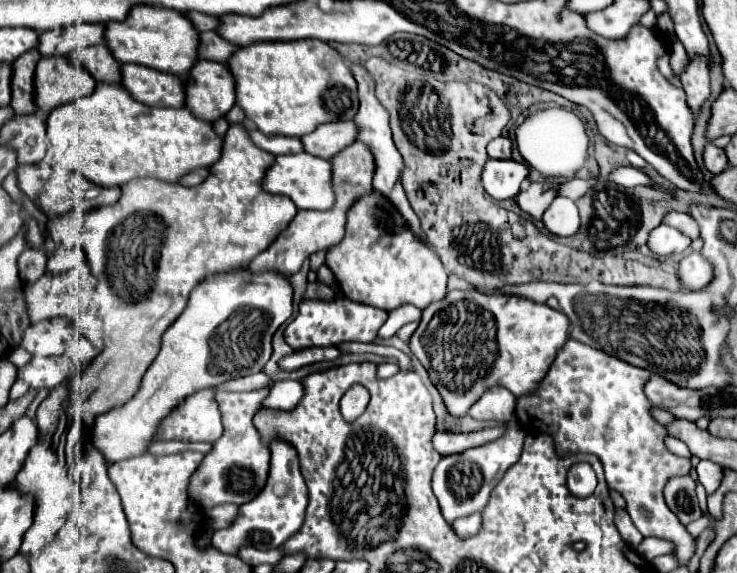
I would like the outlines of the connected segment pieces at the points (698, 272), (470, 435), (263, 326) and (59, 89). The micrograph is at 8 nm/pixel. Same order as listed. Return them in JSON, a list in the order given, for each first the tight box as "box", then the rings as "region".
[{"box":[679,252,713,290],"region":[[[693,252],[679,264],[681,282],[689,290],[703,290],[713,280],[713,266],[701,258],[701,252]]]},{"box":[433,426,505,456],"region":[[[497,426],[497,428],[483,428],[477,432],[467,432],[467,434],[457,434],[457,432],[435,432],[433,436],[433,446],[441,456],[447,454],[459,454],[465,452],[469,448],[487,444],[497,440],[501,434],[505,434],[505,426]]]},{"box":[93,270,293,464],"region":[[[237,270],[231,274],[217,274],[213,278],[203,280],[193,290],[183,314],[163,334],[161,352],[157,354],[153,364],[145,372],[139,392],[125,406],[119,406],[117,410],[109,410],[109,414],[101,414],[101,418],[97,418],[97,422],[93,424],[93,444],[99,448],[105,460],[111,464],[111,462],[119,462],[131,456],[145,454],[149,442],[153,440],[153,434],[157,432],[159,422],[185,396],[203,388],[213,388],[231,378],[261,372],[267,360],[271,358],[271,338],[275,330],[293,312],[291,296],[293,296],[293,290],[289,286],[289,280],[275,272],[251,274],[247,270]]]},{"box":[35,56,95,112],"region":[[[67,56],[41,58],[35,70],[35,104],[43,112],[51,112],[69,100],[89,96],[95,80],[81,68],[69,62]]]}]

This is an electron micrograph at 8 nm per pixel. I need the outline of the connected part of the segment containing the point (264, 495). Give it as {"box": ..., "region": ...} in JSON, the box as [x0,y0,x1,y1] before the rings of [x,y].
{"box":[211,442,307,554],"region":[[[273,442],[271,444],[271,470],[265,484],[265,490],[253,498],[253,502],[247,502],[245,506],[239,506],[237,518],[221,530],[213,532],[211,546],[225,554],[237,554],[243,546],[253,546],[257,550],[271,550],[281,546],[291,534],[295,534],[305,518],[307,508],[307,486],[299,470],[297,452],[285,444],[285,442]]]}

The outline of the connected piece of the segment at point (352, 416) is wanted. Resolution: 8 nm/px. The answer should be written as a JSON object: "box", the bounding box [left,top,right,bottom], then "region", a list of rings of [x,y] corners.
{"box":[340,384,369,422],"region":[[[353,384],[340,400],[340,411],[347,422],[355,422],[367,408],[369,392],[361,384]]]}

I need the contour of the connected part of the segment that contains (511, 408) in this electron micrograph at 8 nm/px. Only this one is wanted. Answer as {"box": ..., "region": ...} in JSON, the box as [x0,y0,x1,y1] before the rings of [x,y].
{"box":[469,386,515,424],"region":[[[493,386],[489,388],[469,410],[469,414],[477,420],[497,420],[501,424],[509,422],[515,412],[515,396],[501,388]]]}

